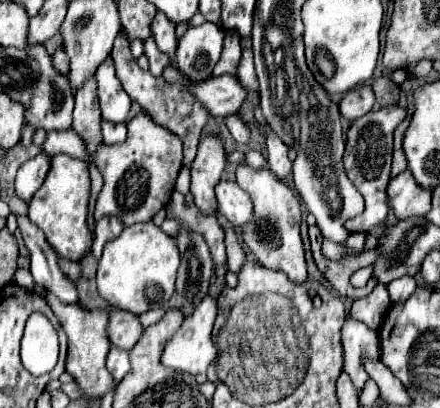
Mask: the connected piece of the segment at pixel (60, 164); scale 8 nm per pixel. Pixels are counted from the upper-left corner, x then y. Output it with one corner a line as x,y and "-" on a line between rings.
64,153
54,155
50,161
50,171
46,181
30,199
28,217
38,229
44,231
46,239
64,259
82,259
90,251
94,233
90,231
88,225
88,199
90,199
88,163
78,161

